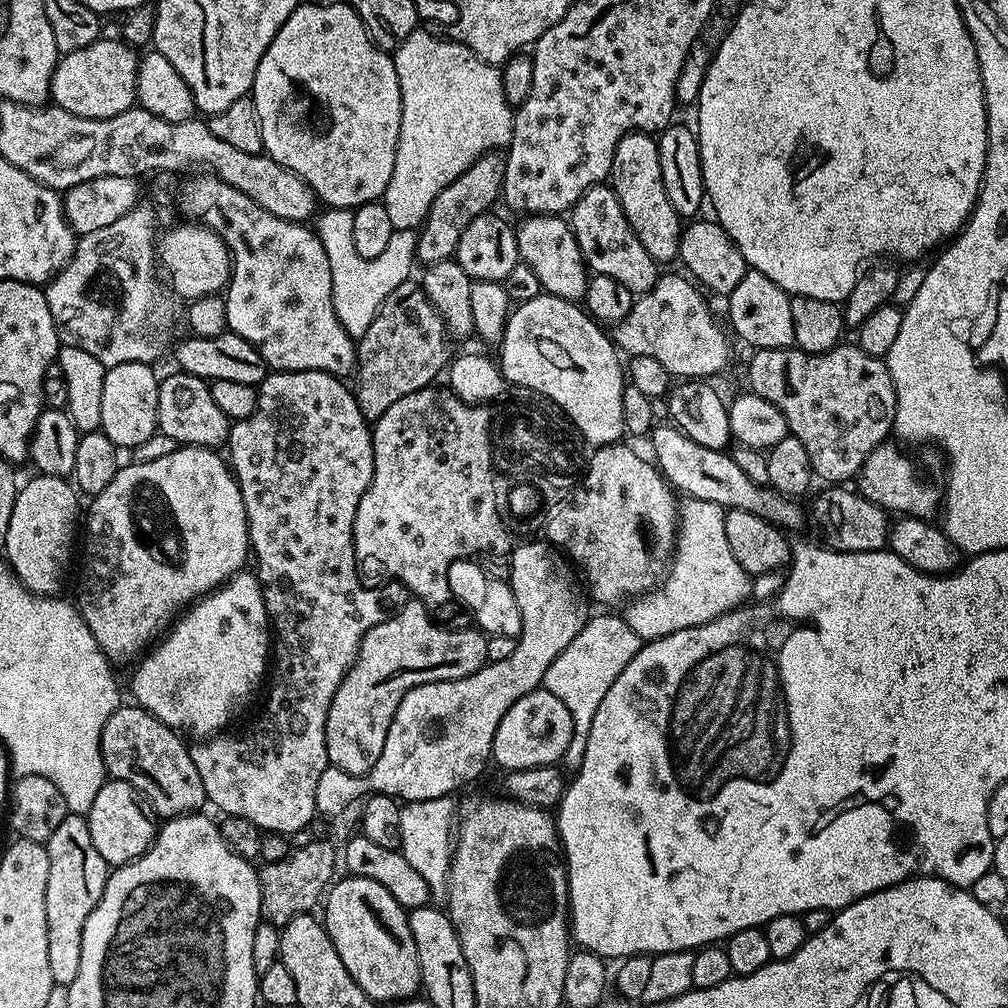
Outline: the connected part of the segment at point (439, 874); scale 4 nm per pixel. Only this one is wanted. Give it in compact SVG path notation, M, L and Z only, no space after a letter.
M449 796L407 801L400 809L400 851L410 866L425 879L429 893L443 899L447 895L448 872L452 865L456 802Z

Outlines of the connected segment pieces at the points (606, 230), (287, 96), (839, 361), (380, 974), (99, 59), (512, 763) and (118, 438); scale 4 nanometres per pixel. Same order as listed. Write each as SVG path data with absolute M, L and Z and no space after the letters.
M607 183L595 184L570 209L570 223L574 230L574 238L578 238L578 246L582 250L585 265L597 276L609 276L614 282L622 282L626 290L634 294L649 292L658 279L658 265L650 254L646 254L646 246L638 242L638 234L630 230L630 222L626 222L626 214L622 214L622 206L618 202L616 192Z
M297 3L296 9L282 22L274 42L262 54L262 62L258 62L258 70L254 74L254 82L250 93L254 106L258 110L258 122L262 126L262 142L264 152L274 162L278 162L286 170L292 172L293 177L305 180L312 187L317 201L329 208L361 208L364 204L379 201L384 195L386 186L390 182L390 174L394 174L396 165L396 143L400 133L400 115L402 114L402 98L398 86L398 74L394 70L392 56L387 51L372 41L362 18L351 6L344 4L304 4Z
M847 342L832 348L829 352L804 352L801 348L793 346L791 348L758 348L751 355L752 357L748 360L748 380L752 383L749 384L751 391L755 392L757 396L766 398L766 402L778 406L778 410L782 410L782 414L788 423L789 433L796 436L798 442L802 442L802 446L806 446L806 454L810 454L810 466L813 473L819 479L821 476L824 480L832 480L828 482L848 482L844 480L850 479L851 476L852 479L859 477L860 467L864 465L866 458L877 446L889 439L896 422L896 387L890 378L887 363L881 357L866 354L855 343L847 344Z
M361 876L345 877L329 887L322 900L322 923L334 942L334 950L338 950L338 958L342 958L342 966L350 970L350 978L374 1002L413 999L422 985L408 912L386 886Z
M101 38L90 46L82 46L82 50L63 53L57 59L52 75L51 103L82 118L114 118L137 103L136 79L139 65L137 49L125 44L120 38Z
M544 687L526 694L511 712L502 714L498 730L492 743L492 760L500 763L504 770L521 772L523 768L537 768L543 764L555 765L563 757L570 738L574 722L570 722L570 710L558 702Z
M125 362L107 369L102 382L102 422L99 431L116 444L117 449L135 450L146 438L157 435L158 390L161 377L151 363Z

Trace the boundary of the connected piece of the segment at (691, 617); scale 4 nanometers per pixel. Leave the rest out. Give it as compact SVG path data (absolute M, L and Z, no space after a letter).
M691 498L685 499L679 505L678 539L676 551L670 561L670 571L659 586L635 597L622 612L624 621L628 623L630 630L634 630L634 634L640 636L641 641L657 640L678 630L697 628L749 603L752 595L752 577L746 570L742 570L742 566L738 566L738 558L734 558L730 542L726 542L725 511L726 509L714 502L702 502Z

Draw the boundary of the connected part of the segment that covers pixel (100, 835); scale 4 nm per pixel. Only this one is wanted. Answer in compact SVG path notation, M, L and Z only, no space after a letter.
M111 778L105 779L102 790L98 790L86 819L94 847L112 868L120 868L139 858L152 845L158 831L158 817L149 800L130 786L130 782Z

